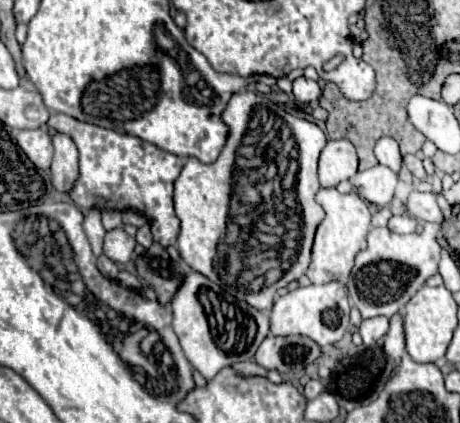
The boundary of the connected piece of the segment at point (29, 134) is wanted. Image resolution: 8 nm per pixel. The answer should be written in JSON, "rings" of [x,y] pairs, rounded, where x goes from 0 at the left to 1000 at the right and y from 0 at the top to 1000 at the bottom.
{"rings":[[[91,303],[43,307],[35,322],[35,336],[52,355],[52,364],[70,378],[70,388],[78,397],[91,397],[91,402],[109,397],[117,350],[109,336],[109,317],[100,307],[91,307]]]}

